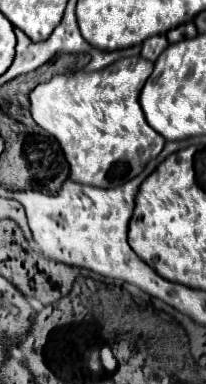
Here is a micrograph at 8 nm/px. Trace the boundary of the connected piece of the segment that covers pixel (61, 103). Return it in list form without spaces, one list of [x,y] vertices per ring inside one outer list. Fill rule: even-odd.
[[[141,56],[123,58],[103,70],[79,70],[53,76],[31,92],[31,114],[61,144],[71,166],[71,180],[99,188],[115,188],[135,178],[161,152],[165,138],[145,122],[137,102],[137,94],[151,72],[153,64],[149,60]]]

